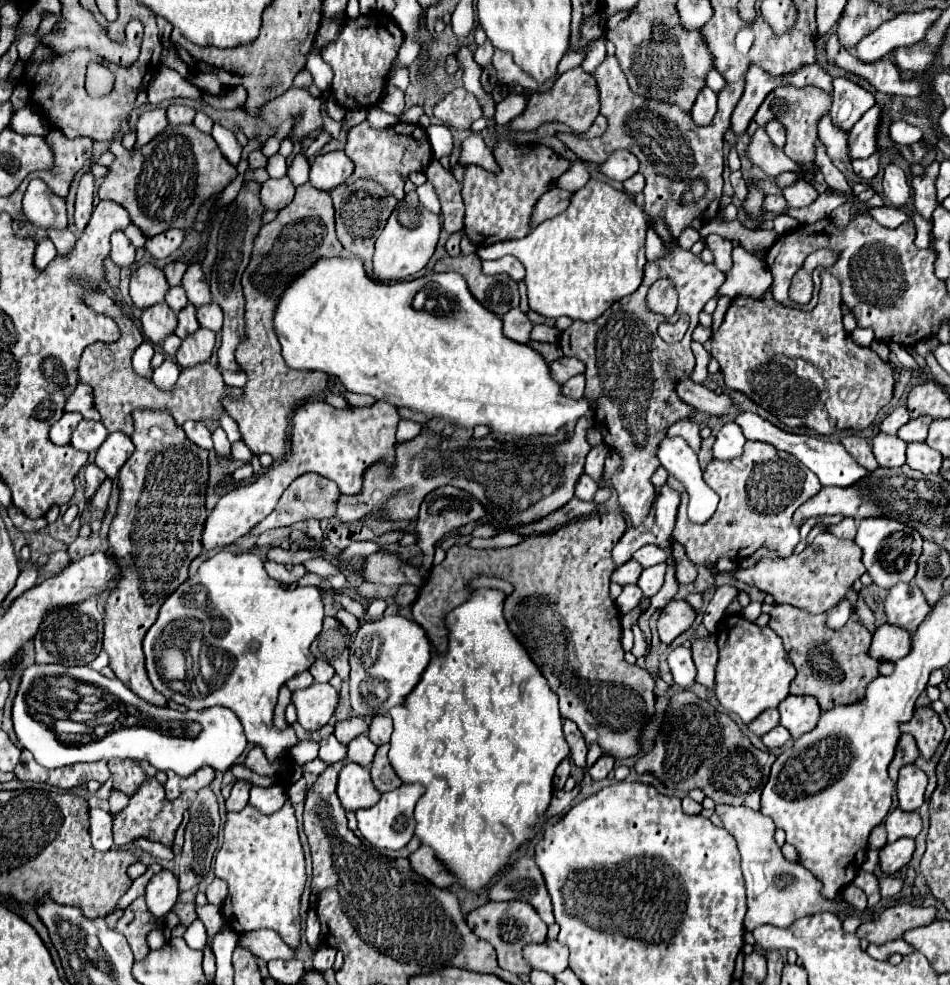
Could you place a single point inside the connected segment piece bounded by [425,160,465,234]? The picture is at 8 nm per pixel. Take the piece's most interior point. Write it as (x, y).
(448, 189)

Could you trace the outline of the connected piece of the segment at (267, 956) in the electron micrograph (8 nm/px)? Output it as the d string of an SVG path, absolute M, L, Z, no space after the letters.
M257 930L245 936L243 942L257 958L269 962L271 958L295 958L295 950L291 950L277 932L273 930Z

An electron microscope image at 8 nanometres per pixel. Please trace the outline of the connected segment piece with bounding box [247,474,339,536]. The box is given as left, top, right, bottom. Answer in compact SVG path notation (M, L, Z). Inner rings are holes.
M303 474L301 478L295 478L289 488L283 492L283 496L279 498L275 510L261 520L257 526L253 526L253 530L247 536L259 536L269 528L277 528L277 526L291 526L295 522L301 522L305 518L331 518L335 514L335 504L339 498L339 490L335 482L329 482L329 478L319 478L319 474Z

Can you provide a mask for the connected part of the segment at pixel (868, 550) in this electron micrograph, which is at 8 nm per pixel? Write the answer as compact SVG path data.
M865 518L859 522L859 528L857 528L857 536L855 536L855 542L857 546L863 550L863 564L871 576L871 580L883 588L883 590L889 590L893 588L897 582L911 582L917 574L917 560L921 556L921 550L923 550L923 536L901 524L901 522L895 522L895 520L889 520L889 518Z

